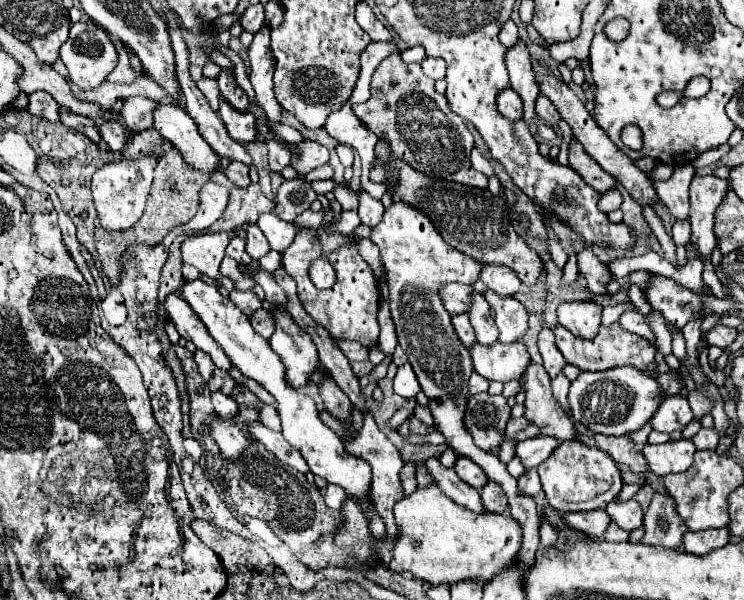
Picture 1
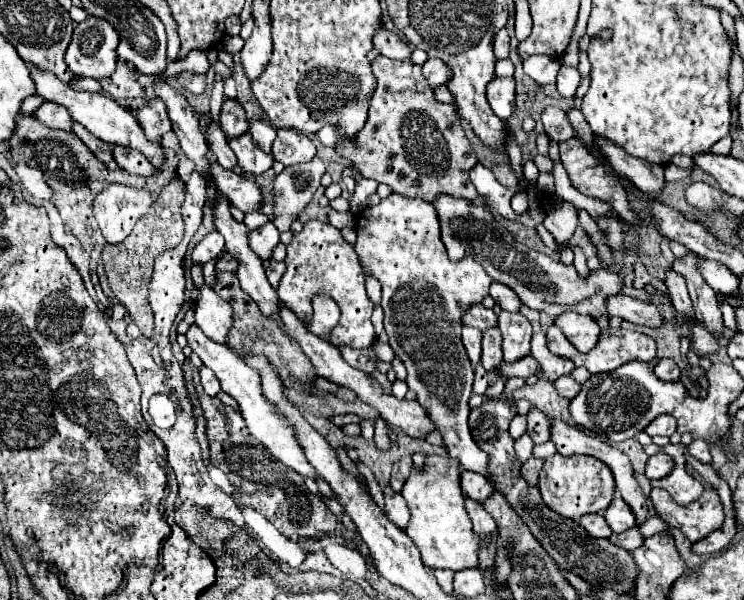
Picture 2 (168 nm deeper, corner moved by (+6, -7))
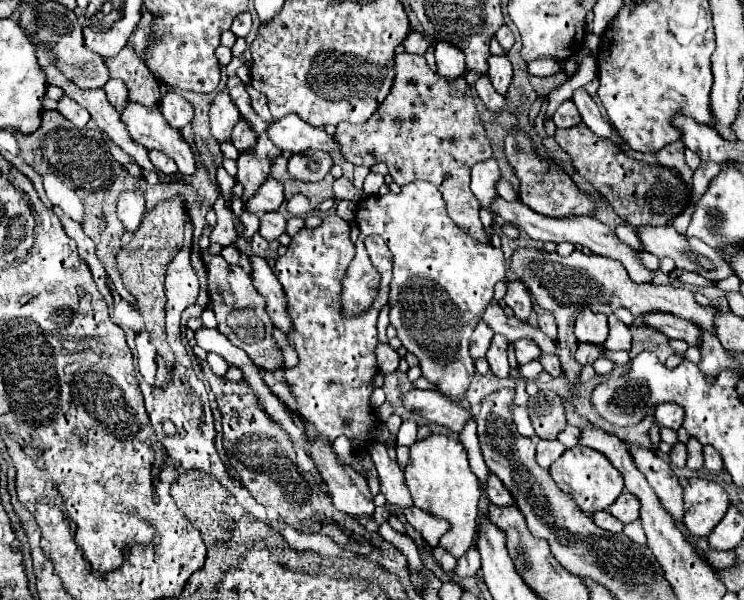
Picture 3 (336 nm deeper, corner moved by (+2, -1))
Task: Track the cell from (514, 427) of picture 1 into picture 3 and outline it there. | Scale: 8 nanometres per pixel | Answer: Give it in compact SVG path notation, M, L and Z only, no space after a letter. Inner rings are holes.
M538 392L532 396L528 400L528 414L542 440L556 440L558 432L566 426L564 402L554 392Z

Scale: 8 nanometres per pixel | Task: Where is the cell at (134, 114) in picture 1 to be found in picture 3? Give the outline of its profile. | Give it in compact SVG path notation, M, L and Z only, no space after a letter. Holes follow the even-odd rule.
M174 92L164 94L160 98L160 106L158 108L160 108L162 116L166 118L168 126L174 126L178 130L192 120L192 106L180 94L174 94Z

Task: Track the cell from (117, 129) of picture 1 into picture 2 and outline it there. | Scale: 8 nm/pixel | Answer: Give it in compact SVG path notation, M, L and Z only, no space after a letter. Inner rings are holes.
M114 146L114 160L118 162L120 168L124 168L130 174L144 176L144 178L156 174L156 168L138 150L130 150L130 148L124 148L124 146Z

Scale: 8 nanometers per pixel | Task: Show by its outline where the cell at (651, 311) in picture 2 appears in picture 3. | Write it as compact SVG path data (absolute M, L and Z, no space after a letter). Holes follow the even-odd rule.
M648 312L642 316L644 324L646 326L652 326L656 332L660 334L666 334L668 338L680 338L680 340L686 340L690 346L696 346L698 344L698 328L692 324L692 322L686 322L684 318L678 318L670 312Z

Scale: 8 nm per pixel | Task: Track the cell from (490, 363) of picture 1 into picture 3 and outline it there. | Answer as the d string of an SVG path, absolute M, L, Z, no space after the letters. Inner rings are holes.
M542 354L540 358L538 358L538 362L544 366L544 370L550 374L550 376L560 376L562 374L562 368L560 368L560 360L558 360L558 356L554 354Z

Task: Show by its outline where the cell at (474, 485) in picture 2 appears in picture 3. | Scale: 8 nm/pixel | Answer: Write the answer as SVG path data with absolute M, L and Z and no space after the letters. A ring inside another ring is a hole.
M488 474L488 480L484 484L484 492L490 498L490 502L494 502L498 506L510 506L510 504L514 504L510 492L506 490L506 486L494 474Z

